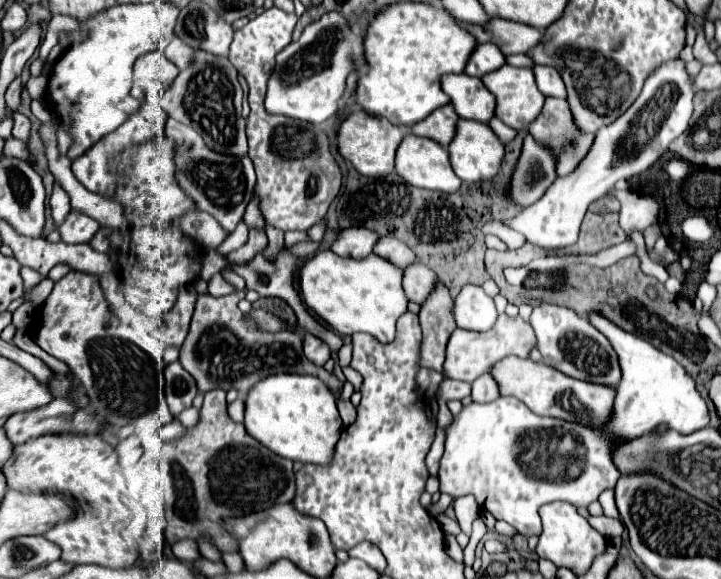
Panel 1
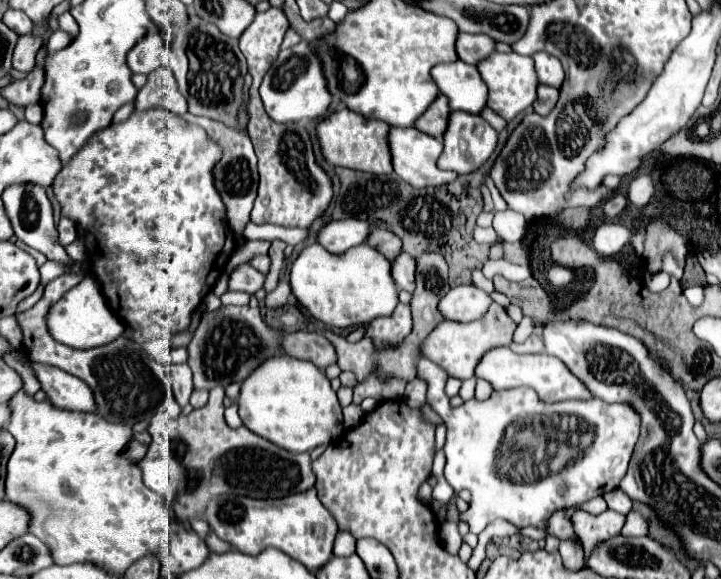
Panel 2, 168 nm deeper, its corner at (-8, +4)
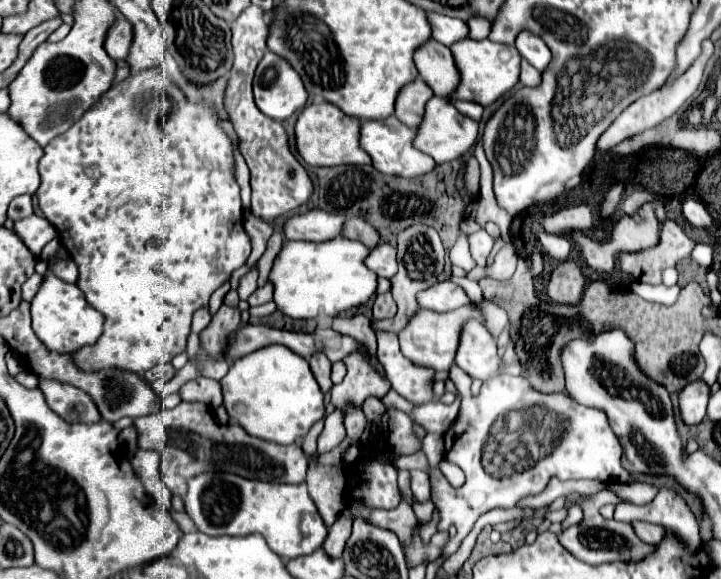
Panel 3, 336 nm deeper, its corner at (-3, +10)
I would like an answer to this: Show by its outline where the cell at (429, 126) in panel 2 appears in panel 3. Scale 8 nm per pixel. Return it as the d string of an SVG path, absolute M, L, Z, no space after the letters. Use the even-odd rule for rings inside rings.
M417 78L415 82L407 84L407 88L403 88L403 92L399 94L399 100L395 104L395 116L409 128L419 128L419 124L423 122L425 104L431 98L431 88L421 78Z

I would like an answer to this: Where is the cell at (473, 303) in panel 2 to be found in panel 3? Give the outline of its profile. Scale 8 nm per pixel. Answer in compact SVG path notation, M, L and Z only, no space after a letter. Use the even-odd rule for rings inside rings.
M451 280L439 282L419 294L419 306L433 310L433 312L449 312L449 310L457 310L459 306L465 306L465 304L471 304L469 296L465 294L465 290L461 286L453 284Z

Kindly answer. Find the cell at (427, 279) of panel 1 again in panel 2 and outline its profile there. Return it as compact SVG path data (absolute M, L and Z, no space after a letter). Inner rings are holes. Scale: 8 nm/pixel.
M400 252L392 260L392 280L400 290L406 290L406 292L414 290L414 270L416 270L414 258L406 252Z

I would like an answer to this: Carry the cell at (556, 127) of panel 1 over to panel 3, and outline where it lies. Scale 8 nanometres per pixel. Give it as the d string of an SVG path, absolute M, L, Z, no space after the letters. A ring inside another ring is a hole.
M527 60L521 62L521 84L529 86L529 88L537 88L541 84L541 74L531 68L531 64L527 64Z

